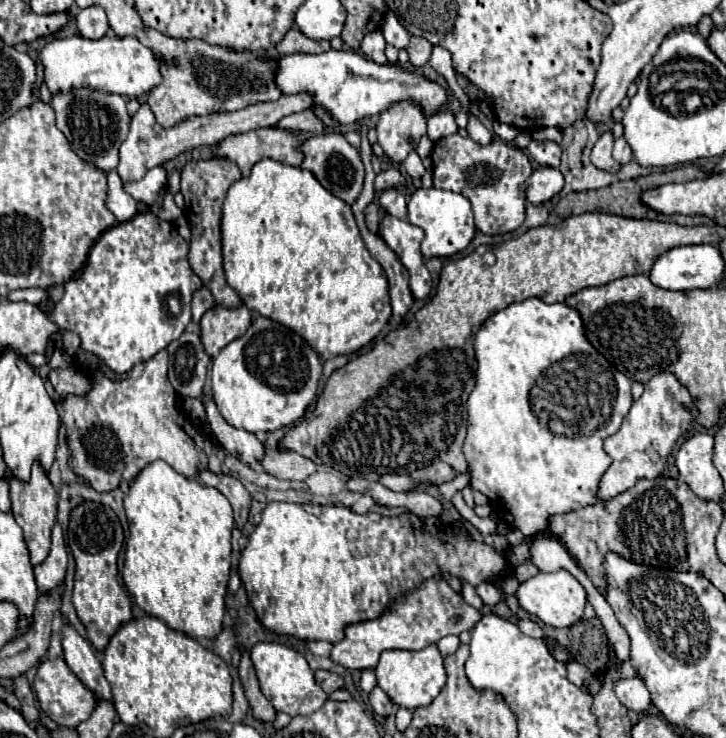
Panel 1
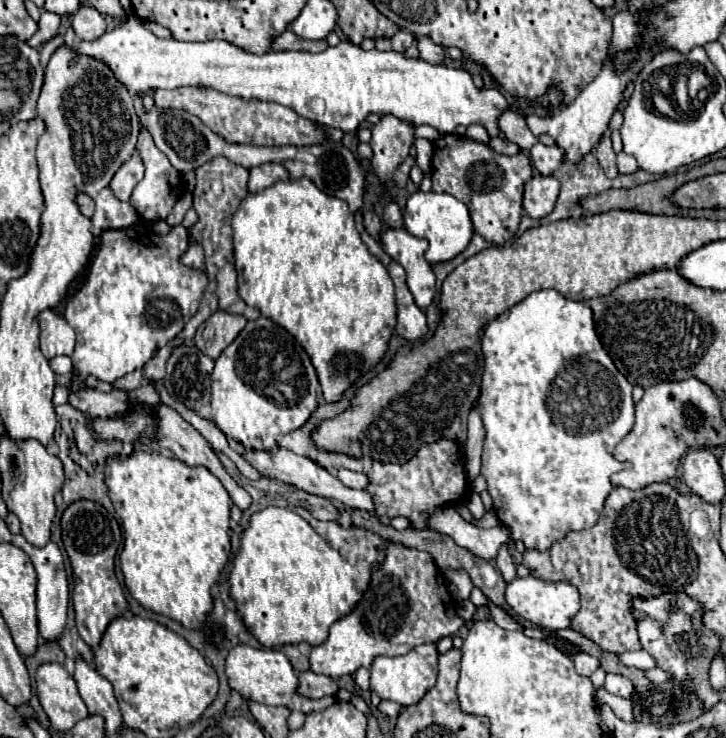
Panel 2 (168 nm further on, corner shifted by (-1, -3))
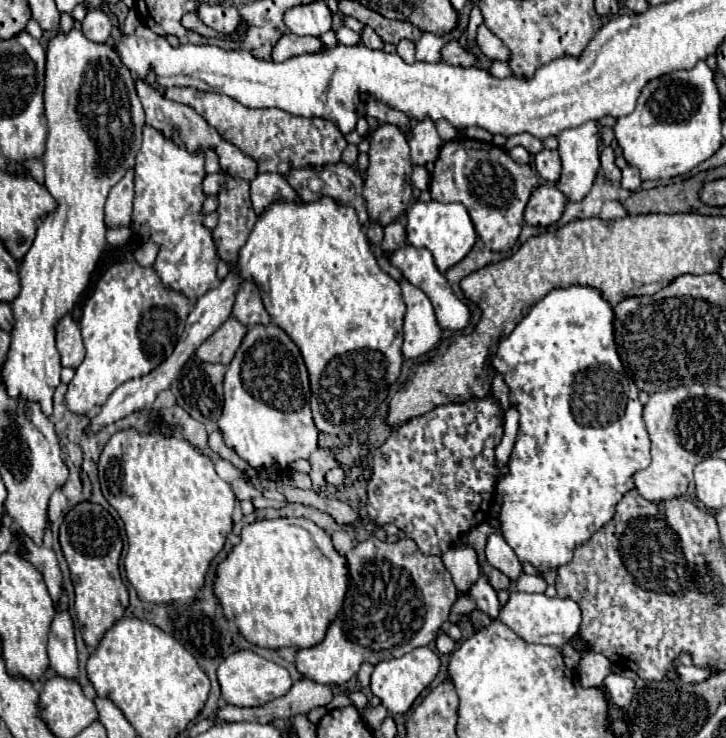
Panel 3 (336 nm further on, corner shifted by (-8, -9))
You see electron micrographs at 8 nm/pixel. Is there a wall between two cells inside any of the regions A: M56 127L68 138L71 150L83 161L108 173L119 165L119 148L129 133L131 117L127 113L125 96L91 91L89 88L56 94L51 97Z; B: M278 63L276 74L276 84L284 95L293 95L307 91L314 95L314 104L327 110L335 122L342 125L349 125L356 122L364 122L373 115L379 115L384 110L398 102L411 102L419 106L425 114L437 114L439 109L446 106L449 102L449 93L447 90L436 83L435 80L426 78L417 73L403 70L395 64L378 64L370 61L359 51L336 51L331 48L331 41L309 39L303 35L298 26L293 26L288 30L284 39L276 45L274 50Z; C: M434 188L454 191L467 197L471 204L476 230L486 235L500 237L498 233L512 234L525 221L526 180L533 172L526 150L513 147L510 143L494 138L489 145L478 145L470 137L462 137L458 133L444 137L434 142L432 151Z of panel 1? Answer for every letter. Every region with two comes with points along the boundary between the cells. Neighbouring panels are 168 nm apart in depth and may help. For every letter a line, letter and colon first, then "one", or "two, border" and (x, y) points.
A: one
B: two, border (331, 50), (316, 54), (298, 51), (293, 54), (276, 56)
C: one

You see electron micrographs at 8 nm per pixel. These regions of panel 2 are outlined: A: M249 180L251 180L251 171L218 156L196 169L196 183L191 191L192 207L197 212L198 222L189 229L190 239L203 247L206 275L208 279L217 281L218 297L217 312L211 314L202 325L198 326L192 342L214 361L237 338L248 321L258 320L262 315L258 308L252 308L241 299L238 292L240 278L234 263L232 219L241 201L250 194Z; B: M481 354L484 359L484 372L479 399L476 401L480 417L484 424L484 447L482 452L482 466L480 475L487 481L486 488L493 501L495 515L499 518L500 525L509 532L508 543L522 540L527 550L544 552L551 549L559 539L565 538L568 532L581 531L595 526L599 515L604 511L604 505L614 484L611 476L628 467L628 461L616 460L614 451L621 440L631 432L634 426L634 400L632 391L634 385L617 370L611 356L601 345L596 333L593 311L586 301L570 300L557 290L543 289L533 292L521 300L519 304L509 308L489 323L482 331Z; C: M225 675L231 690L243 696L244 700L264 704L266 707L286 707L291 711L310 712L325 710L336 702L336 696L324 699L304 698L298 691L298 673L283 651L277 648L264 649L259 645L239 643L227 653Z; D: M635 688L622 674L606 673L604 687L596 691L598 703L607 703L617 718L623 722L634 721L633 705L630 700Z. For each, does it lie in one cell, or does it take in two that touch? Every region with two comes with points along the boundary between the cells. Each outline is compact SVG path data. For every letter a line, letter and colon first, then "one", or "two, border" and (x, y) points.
A: two, border (218, 309), (238, 313), (247, 321)
B: one
C: one
D: two, border (604, 686), (607, 691), (629, 699)

